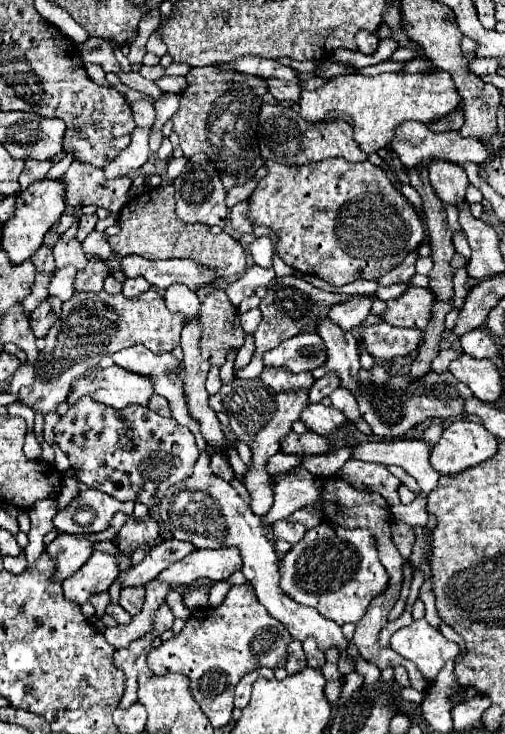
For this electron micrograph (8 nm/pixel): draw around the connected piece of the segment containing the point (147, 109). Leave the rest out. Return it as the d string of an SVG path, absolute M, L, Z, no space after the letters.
M137 101L131 105L131 109L133 109L135 123L139 127L153 127L155 125L155 109L149 101Z

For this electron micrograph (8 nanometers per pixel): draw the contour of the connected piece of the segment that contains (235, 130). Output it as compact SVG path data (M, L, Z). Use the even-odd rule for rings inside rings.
M207 65L207 67L191 67L187 73L189 87L181 93L181 107L171 117L173 131L179 133L179 143L187 159L191 159L197 153L203 153L217 169L225 189L233 189L235 185L245 185L249 179L253 179L255 171L263 165L263 157L259 153L257 145L257 119L259 109L263 105L263 95L267 93L267 83L263 77L235 73L231 69L223 69L219 65Z

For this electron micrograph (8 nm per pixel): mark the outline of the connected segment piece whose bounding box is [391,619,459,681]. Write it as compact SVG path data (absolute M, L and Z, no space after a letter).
M425 619L413 621L391 637L391 649L413 661L427 681L433 681L449 659L459 655L459 645L447 641Z

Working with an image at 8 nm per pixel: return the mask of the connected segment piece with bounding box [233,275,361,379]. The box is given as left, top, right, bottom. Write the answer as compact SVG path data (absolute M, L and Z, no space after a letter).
M287 275L287 277L275 277L269 285L267 285L267 297L261 301L259 309L263 313L263 321L257 327L255 333L255 353L250 363L241 370L233 371L234 376L240 379L255 379L261 374L263 364L263 351L265 349L273 349L275 345L279 345L285 339L291 339L299 333L315 333L319 321L323 321L327 317L327 309L331 309L331 305L339 305L343 301L351 301L355 297L361 295L341 295L341 293L329 293L323 289L317 289L315 285Z

